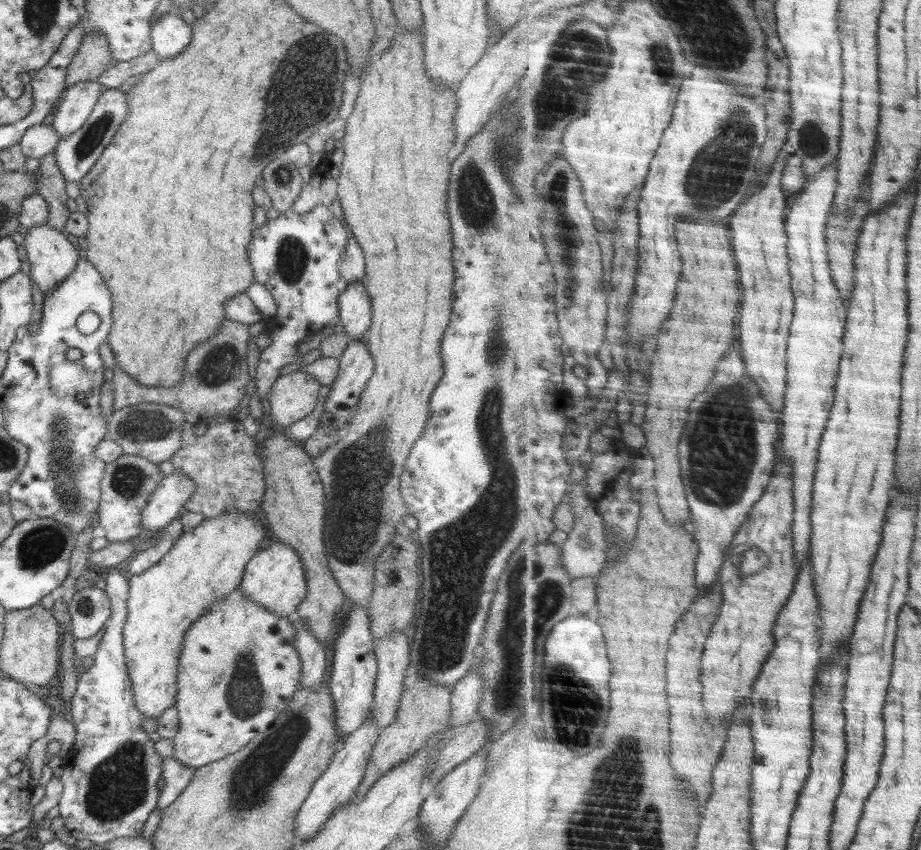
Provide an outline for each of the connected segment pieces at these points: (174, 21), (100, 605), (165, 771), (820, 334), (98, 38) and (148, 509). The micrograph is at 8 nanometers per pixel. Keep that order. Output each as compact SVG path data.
M172 12L163 14L151 24L151 49L160 59L176 56L190 44L191 26Z
M81 585L68 604L68 612L75 638L92 638L110 619L110 596L102 588Z
M173 756L163 757L161 762L161 778L164 787L157 800L157 808L166 808L180 796L180 793L190 784L196 768L188 768L178 762Z
M838 158L831 164L828 165L822 172L817 174L817 177L814 177L809 185L805 188L805 191L801 195L796 195L793 198L793 205L791 207L790 218L787 220L787 227L790 231L790 256L791 256L791 267L793 268L794 273L794 292L797 296L797 308L795 311L795 319L793 322L792 335L789 343L789 387L787 388L787 400L785 404L785 427L783 428L783 441L780 444L780 457L783 457L787 461L790 461L794 466L794 484L795 484L795 505L797 506L797 512L795 512L795 547L797 548L797 563L799 567L803 568L803 564L811 556L811 543L813 540L813 510L814 510L814 495L815 495L815 480L817 479L817 473L819 470L819 463L821 462L821 444L825 439L825 432L829 427L829 422L831 421L831 415L834 409L834 406L837 404L837 384L839 381L839 376L841 375L841 362L845 356L845 337L847 332L847 327L849 324L849 306L845 303L843 299L841 290L838 288L837 282L834 280L833 268L831 267L831 258L830 258L830 249L829 249L829 238L827 237L827 230L829 230L829 218L831 215L831 210L837 198L837 193L839 192L839 174L841 174L841 168L839 167Z
M88 31L67 66L65 88L79 82L96 81L111 59L107 38L98 31Z
M172 472L162 478L141 512L144 534L158 532L178 517L184 510L185 500L194 490L194 481L182 473Z

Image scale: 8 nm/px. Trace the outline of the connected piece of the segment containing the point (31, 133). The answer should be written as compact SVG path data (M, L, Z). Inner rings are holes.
M40 123L26 130L19 145L27 158L41 159L43 156L55 152L60 138L52 129L50 125Z

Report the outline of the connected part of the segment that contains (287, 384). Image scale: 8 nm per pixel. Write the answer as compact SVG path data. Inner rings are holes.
M301 370L279 376L267 397L273 425L284 429L310 415L317 405L320 387L321 384L316 379Z

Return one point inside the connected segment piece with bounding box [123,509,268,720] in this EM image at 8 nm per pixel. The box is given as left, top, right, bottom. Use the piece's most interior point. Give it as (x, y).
(205, 563)

